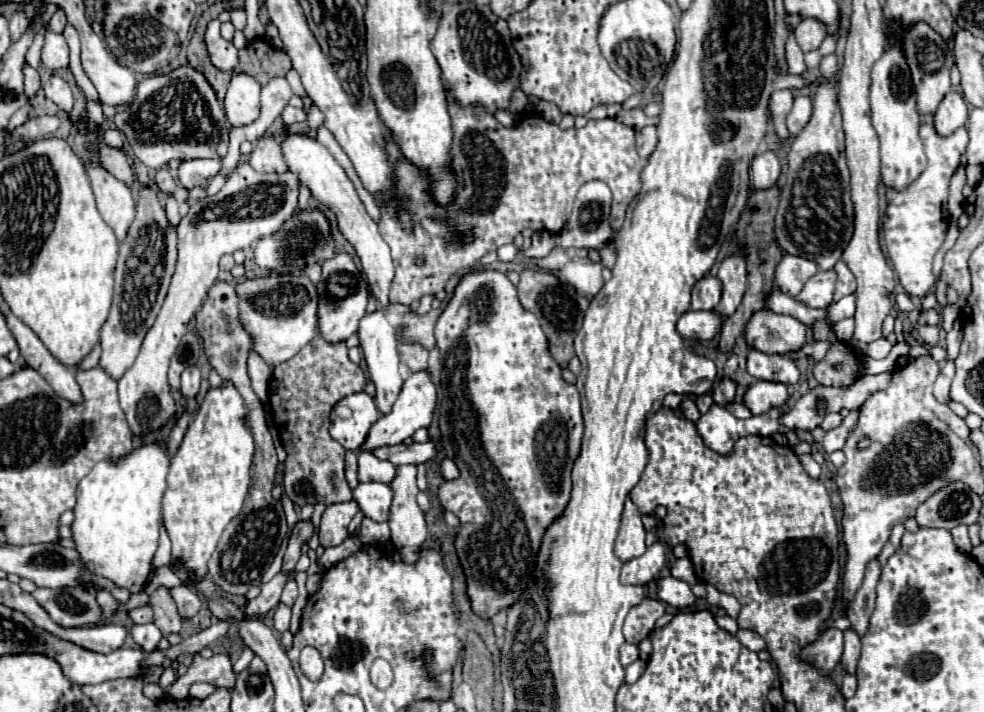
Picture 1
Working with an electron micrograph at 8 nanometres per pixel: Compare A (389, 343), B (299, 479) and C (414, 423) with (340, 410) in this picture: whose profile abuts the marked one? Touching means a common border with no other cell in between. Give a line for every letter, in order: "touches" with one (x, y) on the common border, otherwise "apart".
A: touches (376, 406)
B: touches (332, 437)
C: touches (367, 432)

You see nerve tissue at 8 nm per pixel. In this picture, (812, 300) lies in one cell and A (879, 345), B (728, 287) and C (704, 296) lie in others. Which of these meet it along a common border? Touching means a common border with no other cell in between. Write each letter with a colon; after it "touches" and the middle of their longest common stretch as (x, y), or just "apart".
A: apart
B: apart
C: apart

